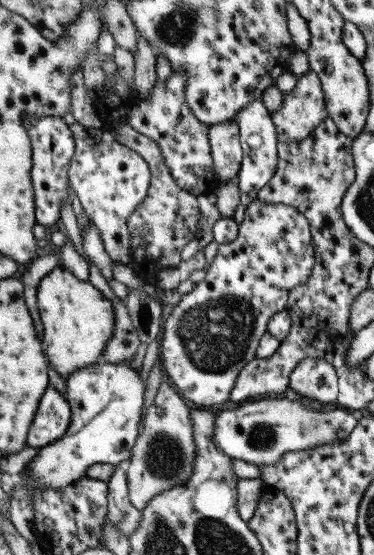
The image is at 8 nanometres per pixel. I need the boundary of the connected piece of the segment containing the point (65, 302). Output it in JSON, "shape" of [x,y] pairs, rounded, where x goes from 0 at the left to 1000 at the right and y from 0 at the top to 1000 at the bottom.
{"shape":[[[150,479],[107,503],[94,532],[120,645],[150,674],[174,683],[182,674],[257,654],[305,596],[305,557],[294,542],[241,508],[203,503],[168,479]]]}

